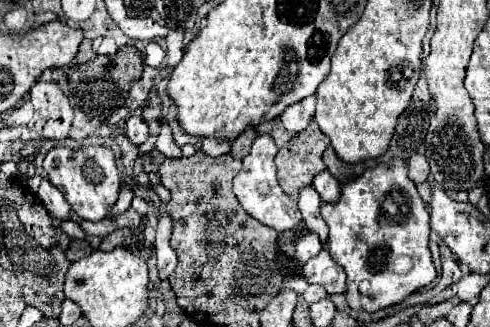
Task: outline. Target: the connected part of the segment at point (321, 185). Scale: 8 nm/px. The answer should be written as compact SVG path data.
M328 170L320 172L320 176L314 178L312 186L314 186L316 192L320 194L322 202L334 204L334 202L340 198L340 184L338 184L338 180L336 180Z

